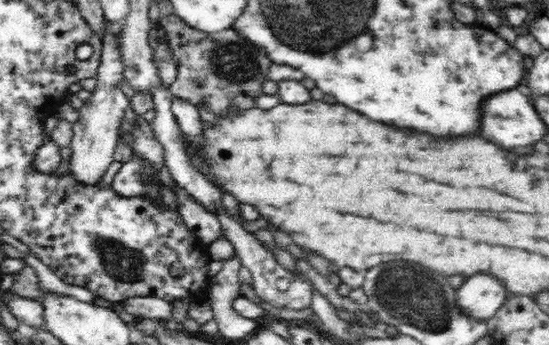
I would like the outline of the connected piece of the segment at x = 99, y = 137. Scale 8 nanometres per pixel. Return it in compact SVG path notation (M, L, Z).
M104 17L104 25L102 26L101 37L101 54L99 54L99 63L95 74L95 88L90 91L88 101L78 110L79 119L76 123L72 124L73 140L71 142L71 161L69 170L73 173L77 173L77 177L83 181L83 183L96 183L101 181L102 174L109 168L109 165L114 161L114 152L116 150L116 144L118 142L118 136L121 131L122 123L125 120L125 114L129 112L129 96L127 92L123 90L123 82L125 80L125 68L127 68L126 58L124 58L124 46L121 43L121 30L123 26L123 20L121 22L117 19L109 19Z

